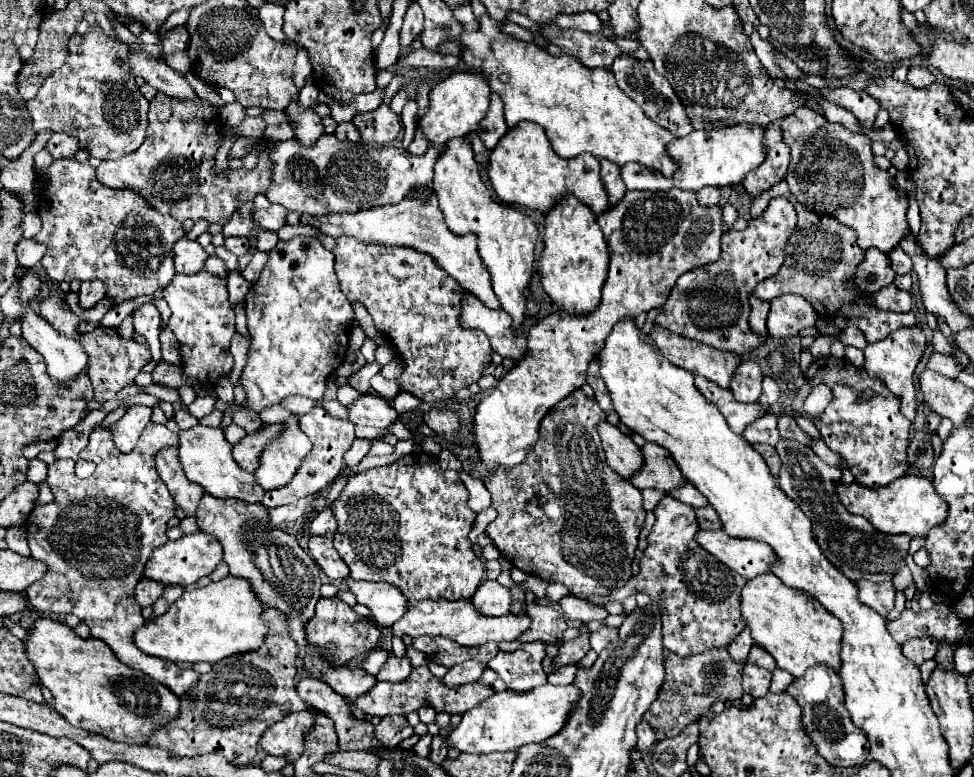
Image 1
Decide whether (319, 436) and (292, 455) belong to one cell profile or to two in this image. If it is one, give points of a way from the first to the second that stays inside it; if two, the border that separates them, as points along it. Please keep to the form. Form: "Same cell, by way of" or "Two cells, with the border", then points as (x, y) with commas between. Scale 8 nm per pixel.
Two cells, with the border (273, 490), (290, 483), (302, 460), (305, 459), (312, 449), (310, 439), (300, 430), (298, 418)

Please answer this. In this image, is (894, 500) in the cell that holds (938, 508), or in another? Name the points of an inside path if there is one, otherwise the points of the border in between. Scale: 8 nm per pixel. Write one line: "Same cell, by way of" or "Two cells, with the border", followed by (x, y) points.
Same cell, by way of (917, 506)

